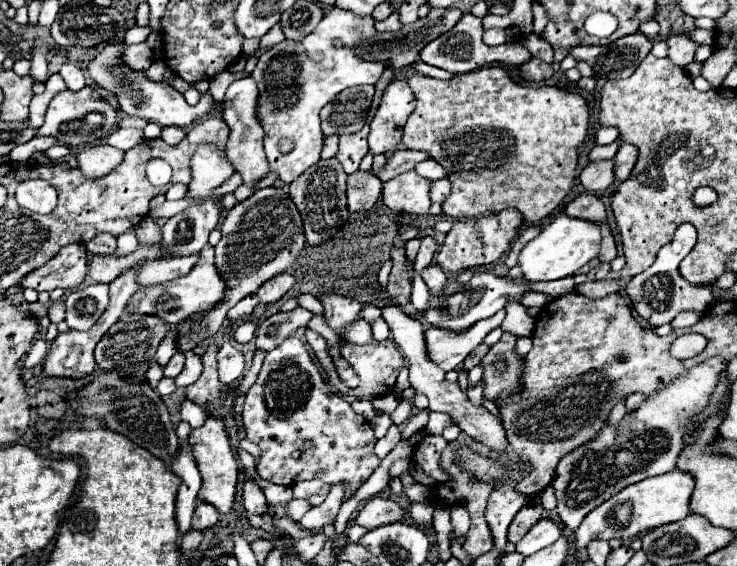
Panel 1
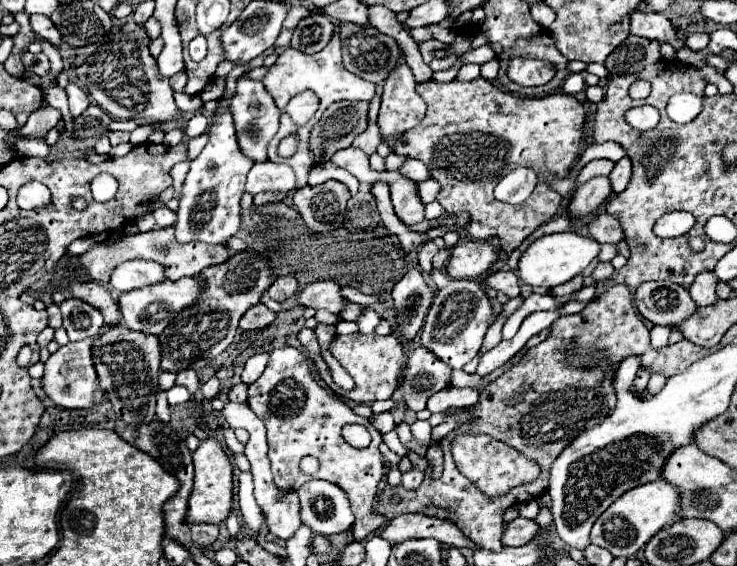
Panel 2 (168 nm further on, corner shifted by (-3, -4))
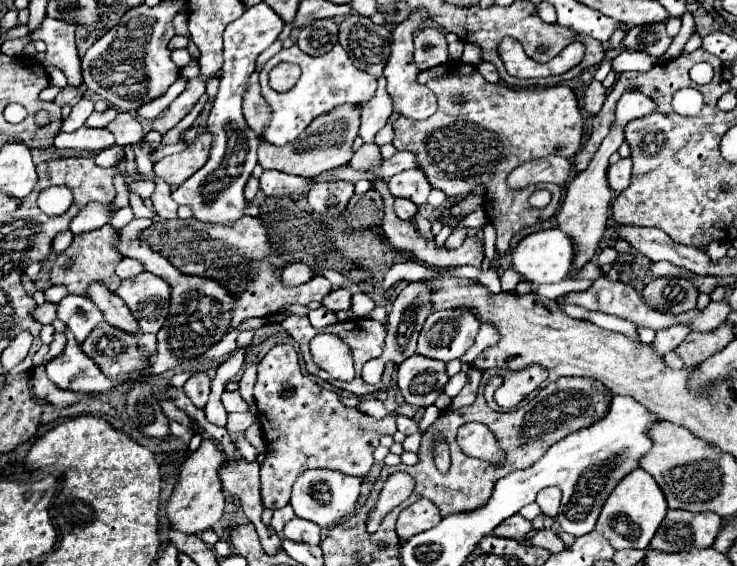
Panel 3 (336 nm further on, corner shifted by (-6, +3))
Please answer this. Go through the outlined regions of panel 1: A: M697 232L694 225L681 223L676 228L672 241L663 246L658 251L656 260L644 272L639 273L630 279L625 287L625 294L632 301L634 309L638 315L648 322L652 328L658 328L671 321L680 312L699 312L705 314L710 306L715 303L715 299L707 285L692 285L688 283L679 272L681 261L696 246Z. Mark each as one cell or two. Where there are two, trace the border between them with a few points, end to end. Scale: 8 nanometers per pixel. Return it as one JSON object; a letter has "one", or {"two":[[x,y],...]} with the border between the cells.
{"A":"one"}

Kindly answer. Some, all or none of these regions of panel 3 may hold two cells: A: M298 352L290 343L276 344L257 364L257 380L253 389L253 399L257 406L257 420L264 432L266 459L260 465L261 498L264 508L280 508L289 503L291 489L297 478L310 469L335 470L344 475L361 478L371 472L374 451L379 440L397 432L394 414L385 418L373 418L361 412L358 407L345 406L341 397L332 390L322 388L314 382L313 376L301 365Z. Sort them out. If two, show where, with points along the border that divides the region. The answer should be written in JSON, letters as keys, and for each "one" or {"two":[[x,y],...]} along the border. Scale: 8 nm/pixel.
{"A":"one"}

